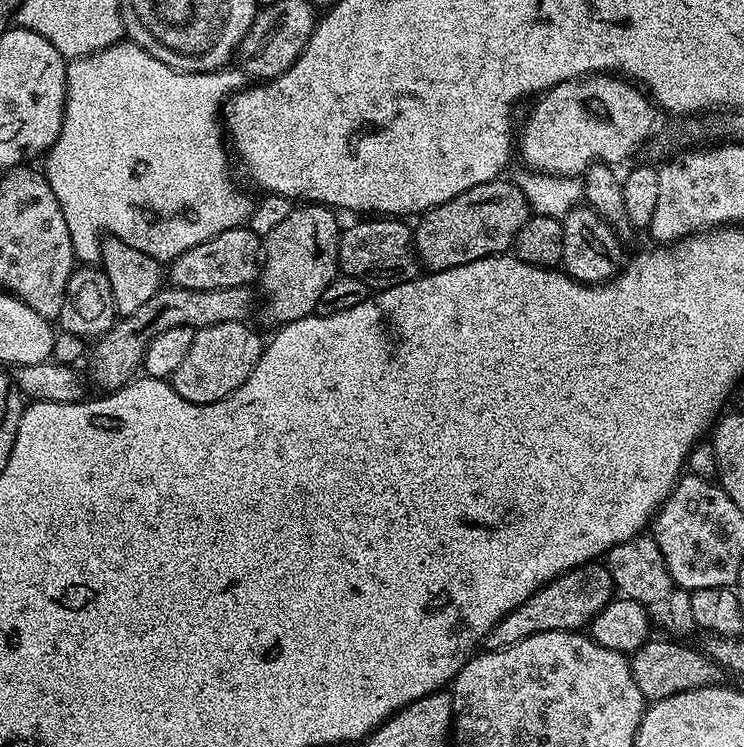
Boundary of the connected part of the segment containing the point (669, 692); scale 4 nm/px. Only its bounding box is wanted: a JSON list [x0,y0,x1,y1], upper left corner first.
[629,638,726,702]

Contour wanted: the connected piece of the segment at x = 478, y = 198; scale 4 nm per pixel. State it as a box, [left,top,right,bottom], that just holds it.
[415,179,530,272]

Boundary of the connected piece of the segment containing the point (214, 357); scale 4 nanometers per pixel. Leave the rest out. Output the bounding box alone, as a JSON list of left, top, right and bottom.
[170,322,265,404]

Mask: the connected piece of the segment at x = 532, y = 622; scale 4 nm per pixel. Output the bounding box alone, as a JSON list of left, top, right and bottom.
[487,562,614,649]

